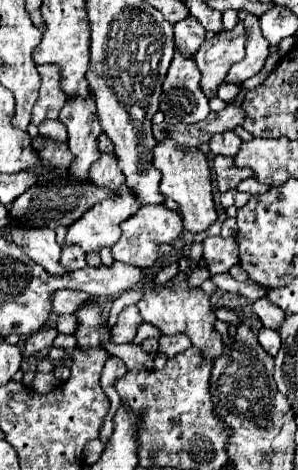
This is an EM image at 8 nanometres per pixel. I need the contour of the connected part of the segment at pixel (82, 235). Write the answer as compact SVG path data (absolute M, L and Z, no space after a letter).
M123 187L115 197L109 197L89 209L79 221L75 221L67 231L67 245L81 245L87 253L99 251L101 247L111 247L121 237L121 223L141 209L137 195Z

